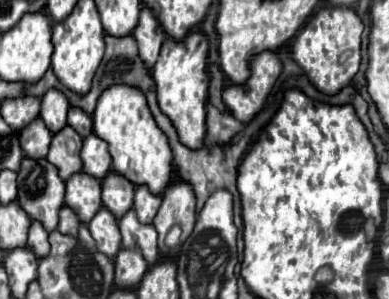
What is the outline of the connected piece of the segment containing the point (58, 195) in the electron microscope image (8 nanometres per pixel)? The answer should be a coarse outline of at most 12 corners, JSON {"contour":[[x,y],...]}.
{"contour":[[24,157],[18,205],[50,233],[64,181],[46,159]]}

